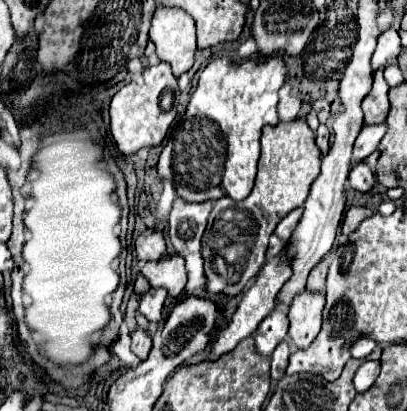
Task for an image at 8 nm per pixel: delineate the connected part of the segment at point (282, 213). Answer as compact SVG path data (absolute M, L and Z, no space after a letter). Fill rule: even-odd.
M305 118L263 128L261 158L257 164L257 176L251 194L241 202L221 198L215 202L209 214L201 242L201 256L205 260L205 288L211 296L235 298L245 292L247 284L253 278L257 278L259 270L265 266L269 236L275 232L275 226L281 218L285 218L291 210L303 206L313 180L319 176L319 162L321 152L315 144L315 134L307 126ZM243 214L251 220L243 220Z

